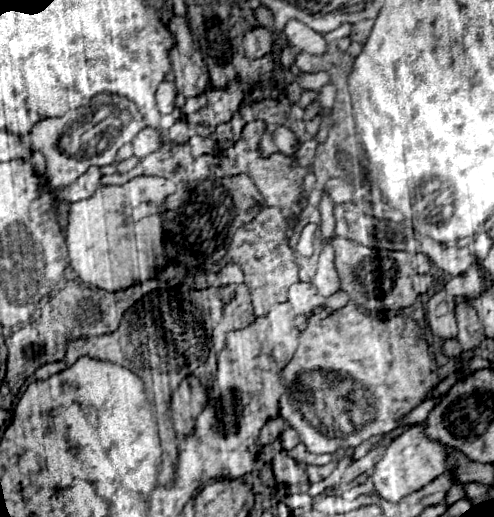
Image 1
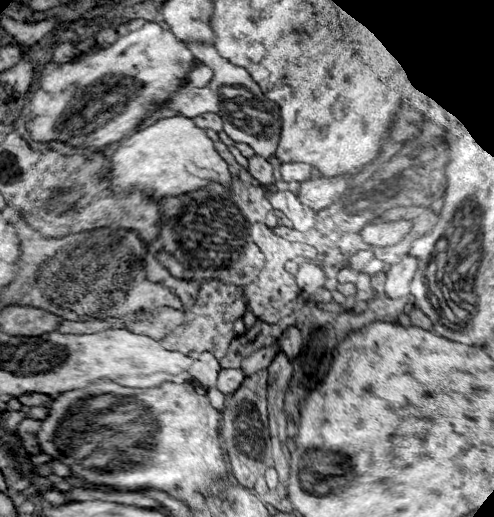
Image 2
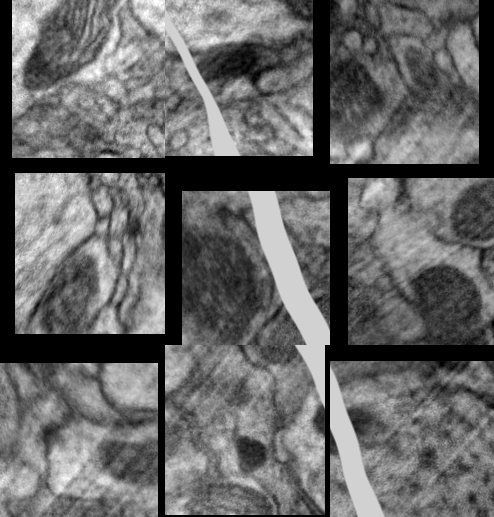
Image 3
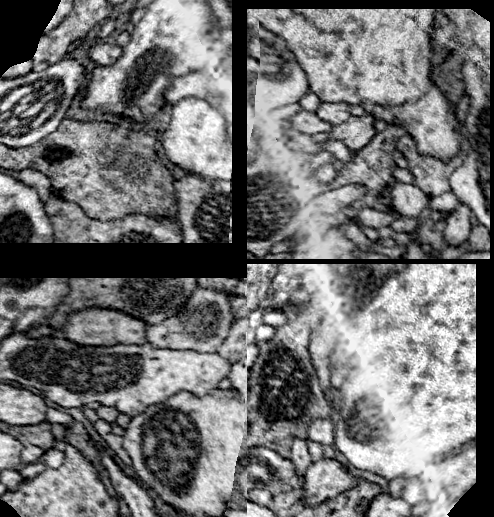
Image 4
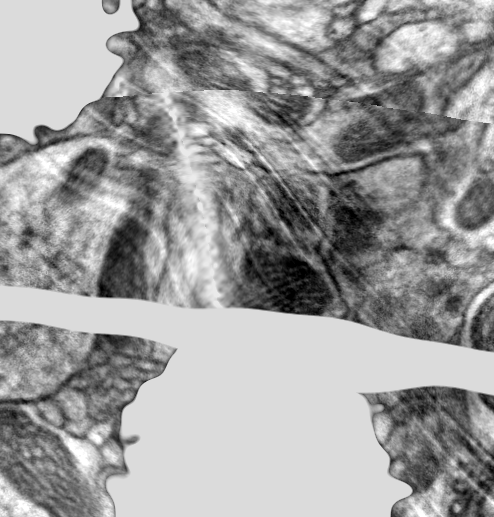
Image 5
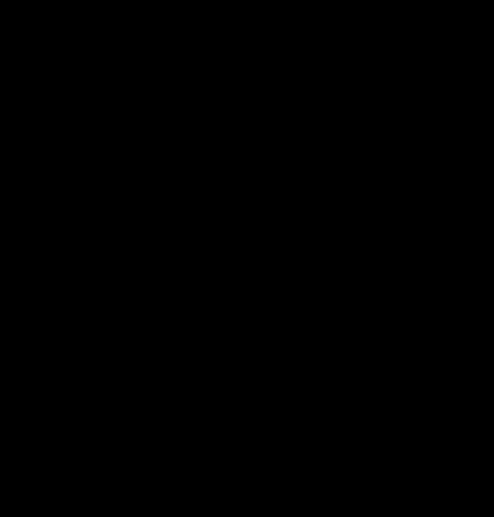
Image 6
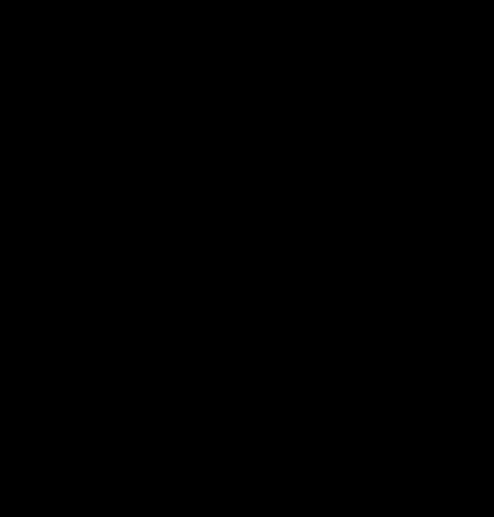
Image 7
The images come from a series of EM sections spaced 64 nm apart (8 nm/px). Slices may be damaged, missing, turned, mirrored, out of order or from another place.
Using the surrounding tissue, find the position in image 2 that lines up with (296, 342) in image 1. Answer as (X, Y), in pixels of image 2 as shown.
(162, 385)

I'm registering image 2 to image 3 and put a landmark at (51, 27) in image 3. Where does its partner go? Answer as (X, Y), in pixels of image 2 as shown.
(478, 262)

